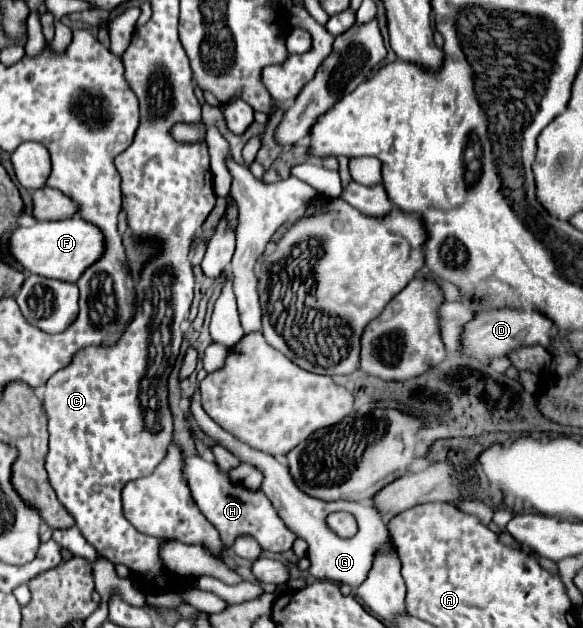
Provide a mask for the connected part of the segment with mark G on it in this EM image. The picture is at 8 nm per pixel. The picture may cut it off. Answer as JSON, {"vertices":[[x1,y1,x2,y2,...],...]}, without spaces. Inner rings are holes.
{"vertices":[[193,399,189,403,189,409,191,409,191,415,197,421,197,425,203,429,203,433,213,437,223,447,227,447,243,463,257,465,265,473,265,479,263,479,263,485,261,485,263,493,275,505,275,509,279,511,281,519,287,523,287,527,291,531,295,531,301,539,305,539,307,545,309,545,309,551,307,551,307,557,311,561,309,573,315,579,327,579,327,581,333,581,333,583,347,583,351,589,357,589,365,581,377,549,383,547,389,541,387,539,389,531,385,527,383,513,371,501,365,501,365,503,347,503,347,501,327,503,327,501,321,501,321,499,315,499,315,497,303,493,295,485,295,481,293,481,293,477,291,477,291,473,289,473,289,469,287,469,287,465,283,461,279,461,279,459,275,459,275,457,271,457,267,453,261,453,261,451,241,443,237,437,231,437,231,433,227,433,213,419,209,419,209,415,203,411,203,407,201,407,201,403,197,399],[333,511,349,511,349,513,353,513,355,519,357,519,357,525,359,525,359,533,355,537,351,537,351,539,337,537,325,523,325,517,329,513,333,513]]}

